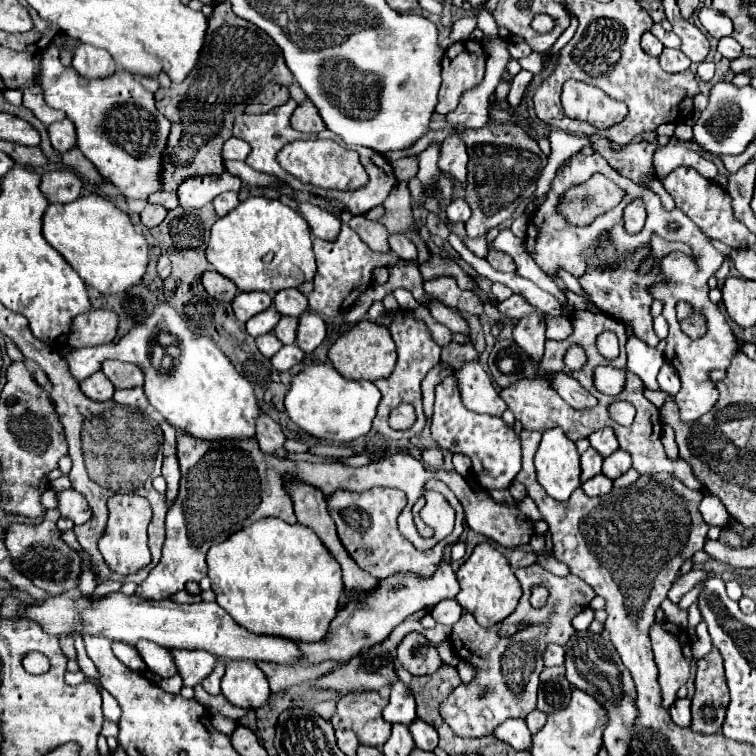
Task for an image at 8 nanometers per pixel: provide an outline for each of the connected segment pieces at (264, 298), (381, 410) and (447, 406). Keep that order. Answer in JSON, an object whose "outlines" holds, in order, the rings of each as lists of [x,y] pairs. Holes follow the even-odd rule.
{"outlines":[[[[240,292],[232,300],[234,314],[240,322],[248,322],[248,318],[256,316],[258,312],[272,306],[272,296],[266,292]]],[[[396,310],[392,312],[392,322],[386,326],[392,334],[392,340],[396,344],[396,352],[398,352],[398,362],[396,362],[396,368],[394,372],[390,374],[390,378],[386,380],[376,380],[376,388],[380,390],[382,394],[382,400],[378,404],[378,414],[376,414],[376,420],[374,420],[374,430],[386,438],[392,438],[392,440],[402,440],[402,438],[412,438],[416,434],[422,432],[422,428],[426,426],[426,416],[424,416],[424,410],[422,410],[422,394],[420,394],[420,382],[424,380],[424,376],[440,362],[440,348],[438,344],[434,342],[432,338],[432,332],[430,328],[426,326],[424,320],[418,320],[410,310]],[[402,402],[408,402],[416,408],[416,416],[418,420],[414,422],[414,426],[410,430],[404,430],[404,432],[398,432],[398,430],[392,430],[388,426],[388,414]]],[[[448,376],[436,386],[436,402],[432,414],[432,438],[440,448],[450,452],[460,452],[470,456],[472,472],[478,474],[478,484],[482,490],[508,490],[520,472],[522,466],[522,449],[520,436],[508,428],[502,418],[476,414],[464,408],[460,400],[460,390],[456,390],[456,378]]]]}

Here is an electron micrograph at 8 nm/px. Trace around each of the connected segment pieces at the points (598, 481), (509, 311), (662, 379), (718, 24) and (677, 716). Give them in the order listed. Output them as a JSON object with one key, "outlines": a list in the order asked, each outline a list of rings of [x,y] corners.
{"outlines":[[[[598,474],[598,476],[590,478],[590,480],[586,480],[582,484],[582,488],[584,488],[584,492],[588,496],[602,496],[602,494],[608,494],[612,490],[612,480],[606,478],[604,474]]],[[[512,294],[508,300],[498,302],[498,310],[502,314],[502,320],[504,316],[510,320],[510,318],[522,318],[536,312],[536,306],[530,304],[522,294]]],[[[664,362],[664,366],[660,368],[660,374],[658,374],[658,384],[664,392],[668,394],[676,394],[680,390],[680,378],[676,376],[676,372],[672,370],[672,366],[668,362]]],[[[702,8],[700,14],[698,14],[698,18],[700,18],[700,24],[706,28],[706,32],[712,38],[716,38],[716,40],[720,40],[724,36],[730,36],[732,30],[734,30],[732,20],[728,16],[724,16],[722,12],[718,12],[718,10]]],[[[678,698],[670,706],[670,716],[674,724],[678,726],[690,726],[690,700],[688,698]]]]}

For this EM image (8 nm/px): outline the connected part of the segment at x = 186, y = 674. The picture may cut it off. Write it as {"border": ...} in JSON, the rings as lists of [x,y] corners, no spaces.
{"border":[[[170,650],[172,658],[176,660],[176,668],[178,674],[182,676],[184,686],[194,686],[200,684],[214,668],[214,660],[216,656],[208,654],[208,652],[180,652],[180,650]]]}

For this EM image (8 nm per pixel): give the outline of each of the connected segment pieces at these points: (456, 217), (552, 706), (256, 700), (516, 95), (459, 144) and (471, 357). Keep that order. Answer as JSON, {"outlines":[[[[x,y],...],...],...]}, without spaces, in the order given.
{"outlines":[[[[462,198],[452,200],[452,204],[448,204],[446,212],[448,212],[450,222],[466,222],[470,218],[470,214],[472,214],[470,208],[468,208],[468,202],[462,200]]],[[[564,666],[544,668],[540,674],[540,690],[538,690],[538,710],[544,714],[558,712],[568,706],[572,686],[564,676]]],[[[230,660],[222,678],[222,696],[240,708],[258,710],[268,704],[270,688],[264,672],[250,660]]],[[[522,70],[520,74],[514,76],[512,86],[510,86],[510,94],[508,94],[508,102],[510,102],[510,106],[516,108],[516,106],[522,102],[522,96],[524,96],[526,86],[530,84],[530,80],[532,80],[532,74],[526,72],[526,70]]],[[[458,136],[446,138],[440,148],[440,160],[438,160],[440,172],[448,172],[454,180],[464,184],[466,164],[468,164],[468,154],[466,154],[464,142]]],[[[450,342],[448,346],[442,348],[442,360],[448,362],[456,370],[460,370],[464,362],[476,362],[478,358],[480,358],[480,354],[478,354],[478,350],[472,344]]]]}

